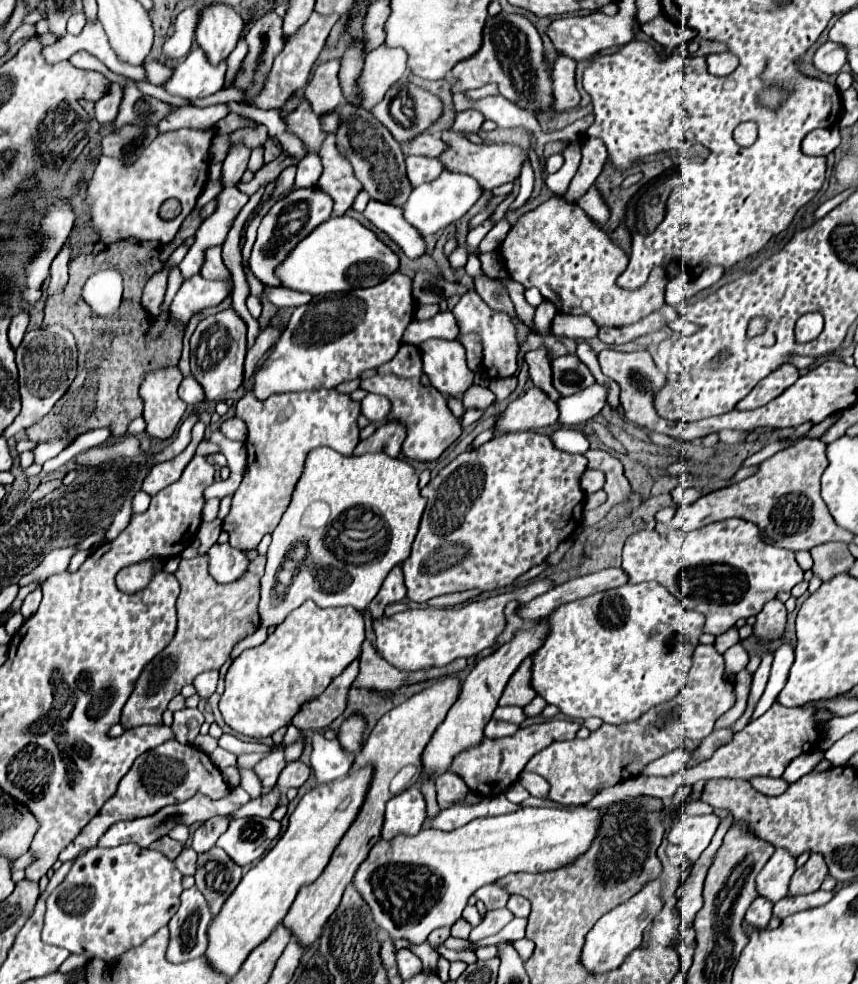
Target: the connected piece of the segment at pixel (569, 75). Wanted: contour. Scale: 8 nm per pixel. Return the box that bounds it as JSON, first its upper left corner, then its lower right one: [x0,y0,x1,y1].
[552,56,580,112]

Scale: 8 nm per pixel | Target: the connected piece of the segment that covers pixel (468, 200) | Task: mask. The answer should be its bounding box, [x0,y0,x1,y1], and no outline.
[402,170,482,238]

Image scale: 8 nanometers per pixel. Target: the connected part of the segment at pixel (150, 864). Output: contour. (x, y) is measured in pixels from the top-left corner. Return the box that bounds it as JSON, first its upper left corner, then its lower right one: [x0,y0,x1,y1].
[42,844,182,960]

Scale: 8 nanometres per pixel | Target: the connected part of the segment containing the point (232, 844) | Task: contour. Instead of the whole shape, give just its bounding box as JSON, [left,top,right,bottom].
[216,818,280,866]

